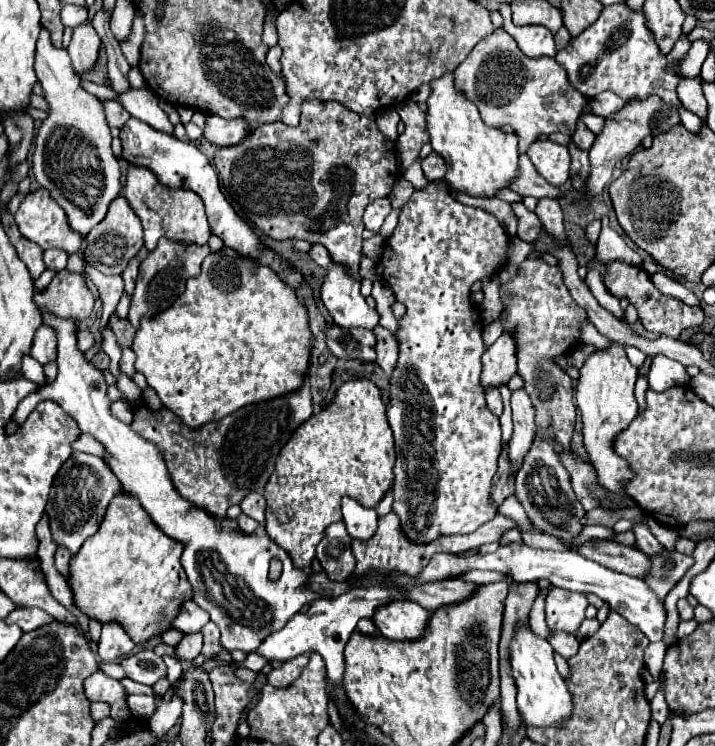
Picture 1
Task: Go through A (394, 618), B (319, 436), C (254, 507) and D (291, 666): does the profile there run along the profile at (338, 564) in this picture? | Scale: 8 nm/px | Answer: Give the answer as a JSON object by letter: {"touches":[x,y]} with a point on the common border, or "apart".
{"A":"apart","B":{"touches":[324,536]},"C":"apart","D":"apart"}

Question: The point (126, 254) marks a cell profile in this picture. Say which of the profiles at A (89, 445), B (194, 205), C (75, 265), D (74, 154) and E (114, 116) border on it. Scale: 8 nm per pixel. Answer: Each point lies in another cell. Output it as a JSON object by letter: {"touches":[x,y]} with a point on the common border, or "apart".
{"A":"apart","B":{"touches":[136,216]},"C":{"touches":[84,251]},"D":{"touches":[104,217]},"E":"apart"}

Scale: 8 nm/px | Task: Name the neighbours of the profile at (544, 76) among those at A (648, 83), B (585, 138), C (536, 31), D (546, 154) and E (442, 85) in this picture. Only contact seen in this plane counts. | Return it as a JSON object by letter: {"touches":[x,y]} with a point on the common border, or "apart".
{"A":{"touches":[568,79]},"B":{"touches":[575,128]},"C":{"touches":[524,52]},"D":{"touches":[531,144]},"E":{"touches":[472,103]}}

